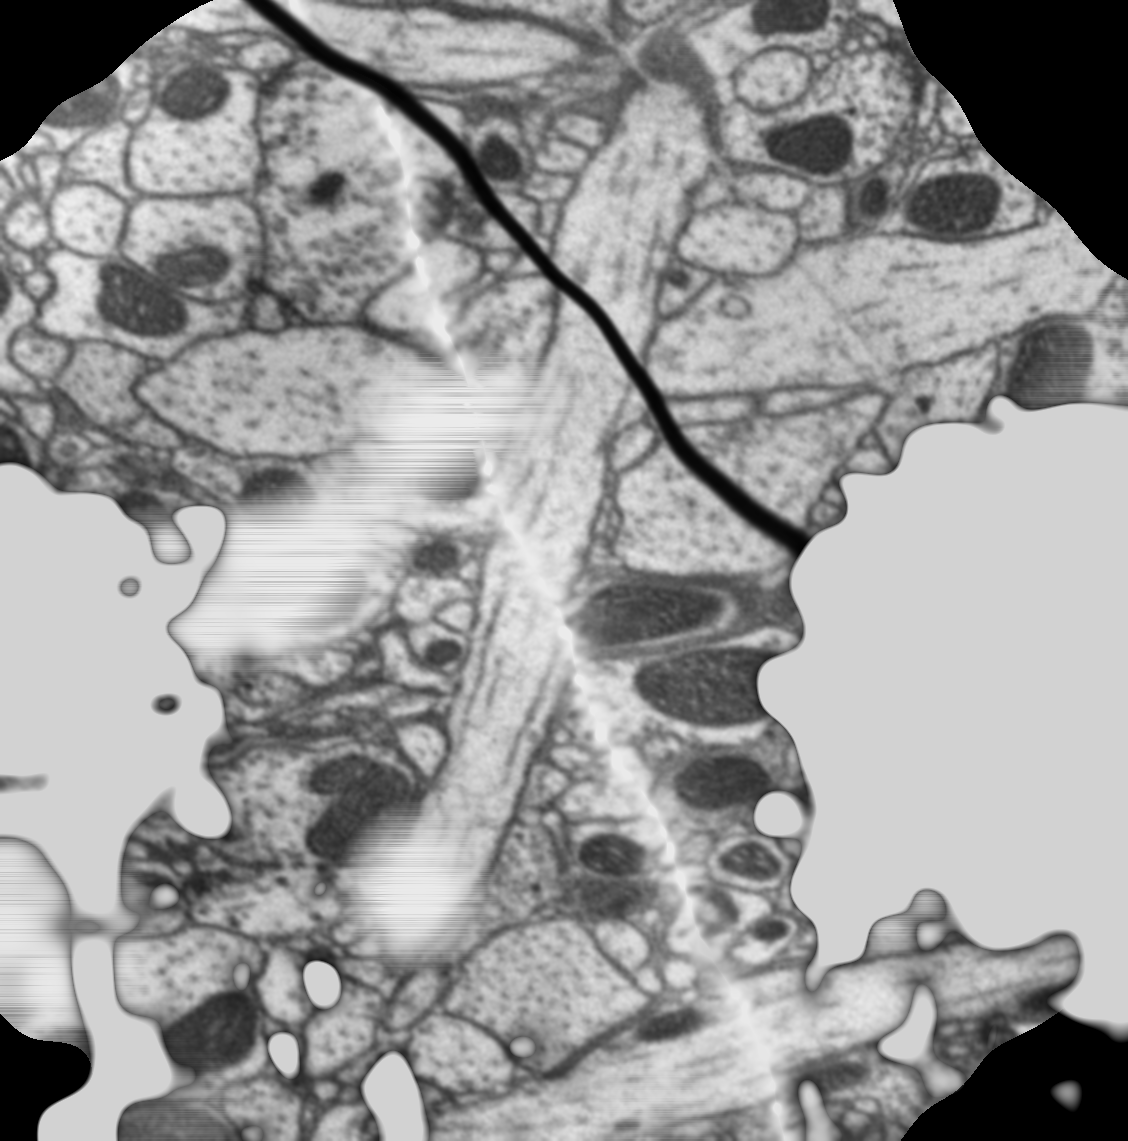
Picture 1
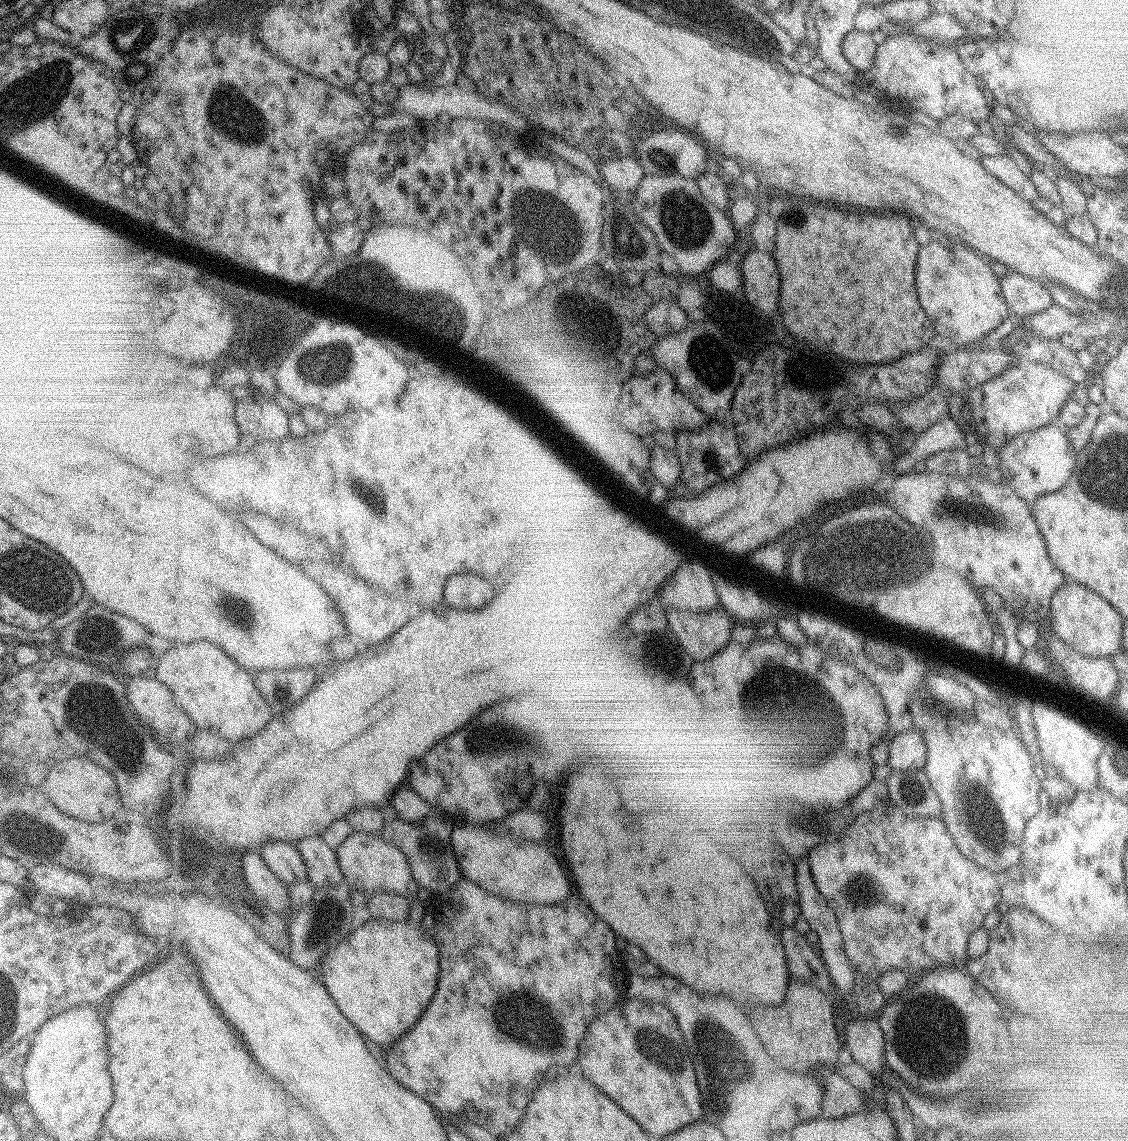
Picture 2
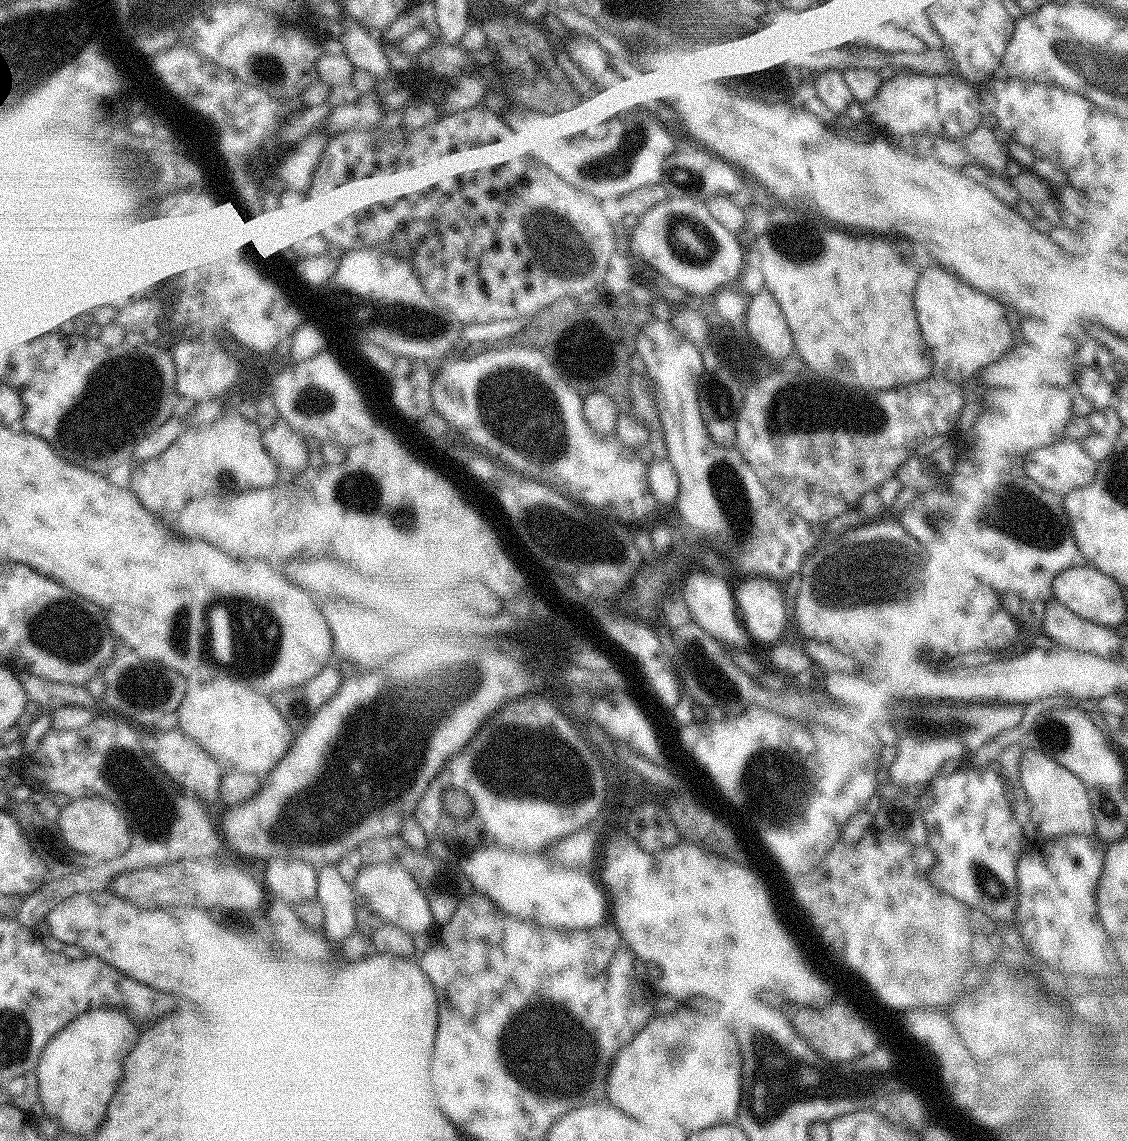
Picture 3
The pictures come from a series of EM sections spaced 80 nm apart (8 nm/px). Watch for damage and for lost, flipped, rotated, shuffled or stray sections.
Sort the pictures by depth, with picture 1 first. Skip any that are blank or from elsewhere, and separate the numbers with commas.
1, 2, 3

